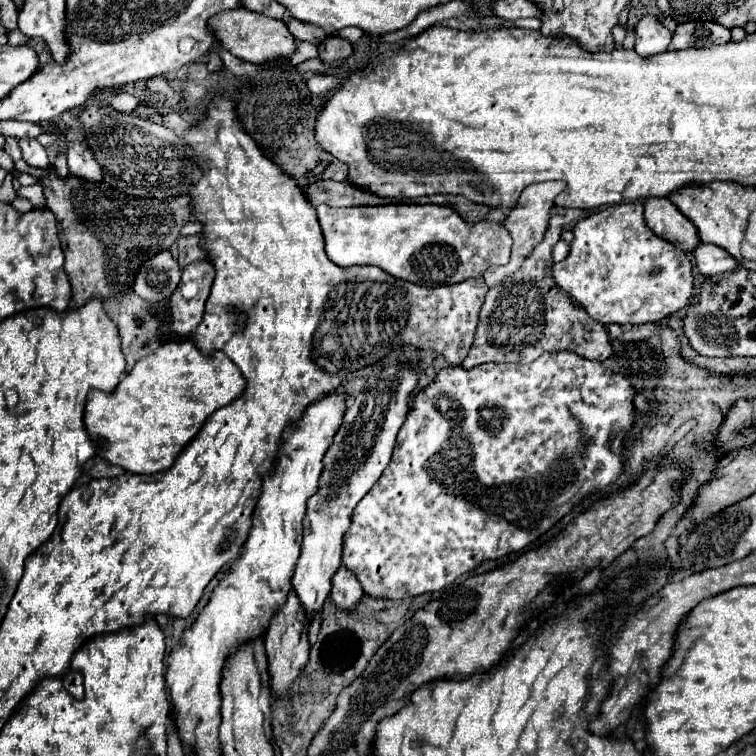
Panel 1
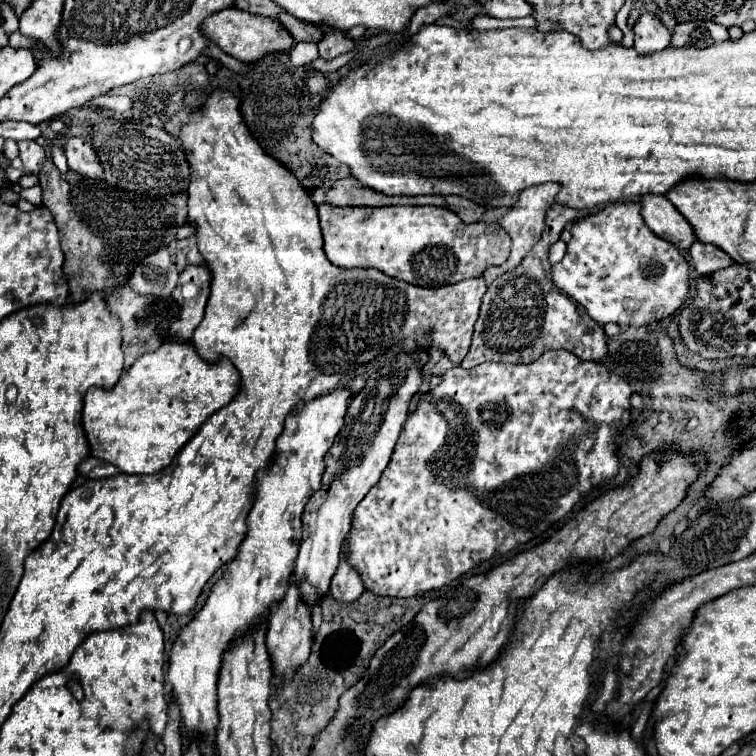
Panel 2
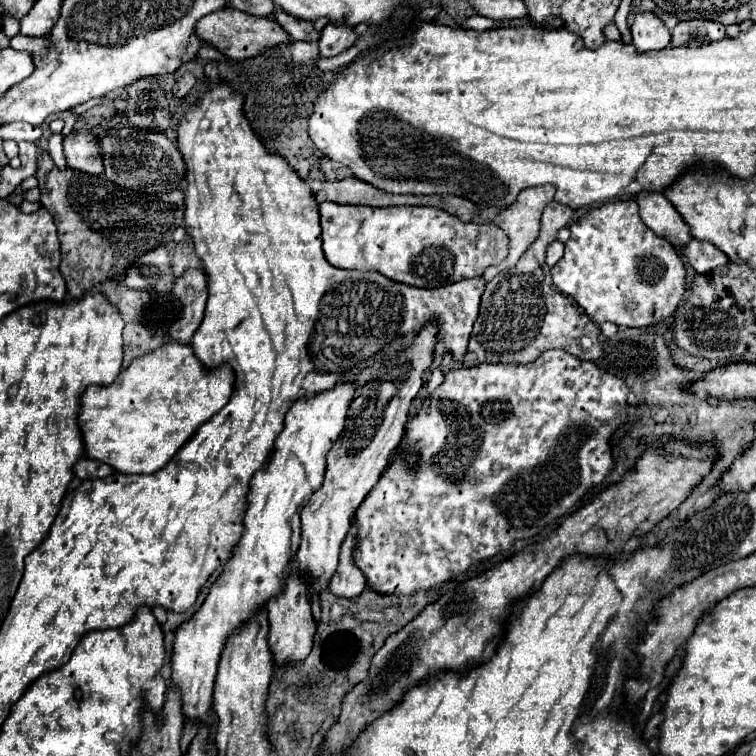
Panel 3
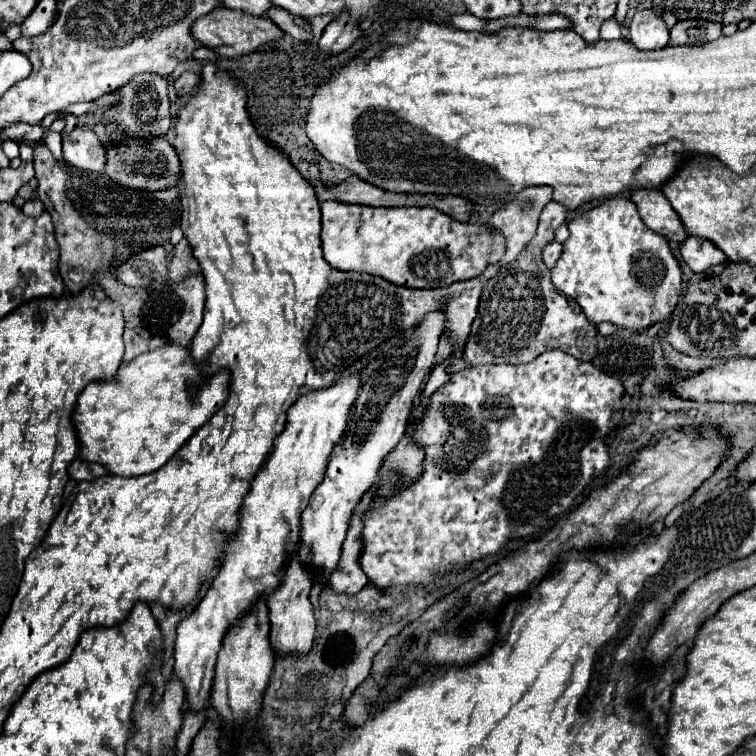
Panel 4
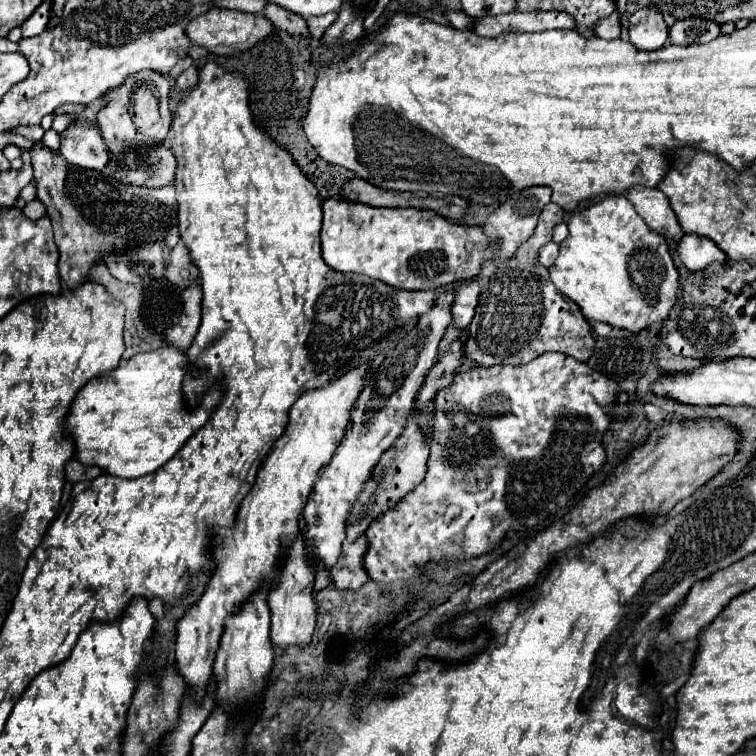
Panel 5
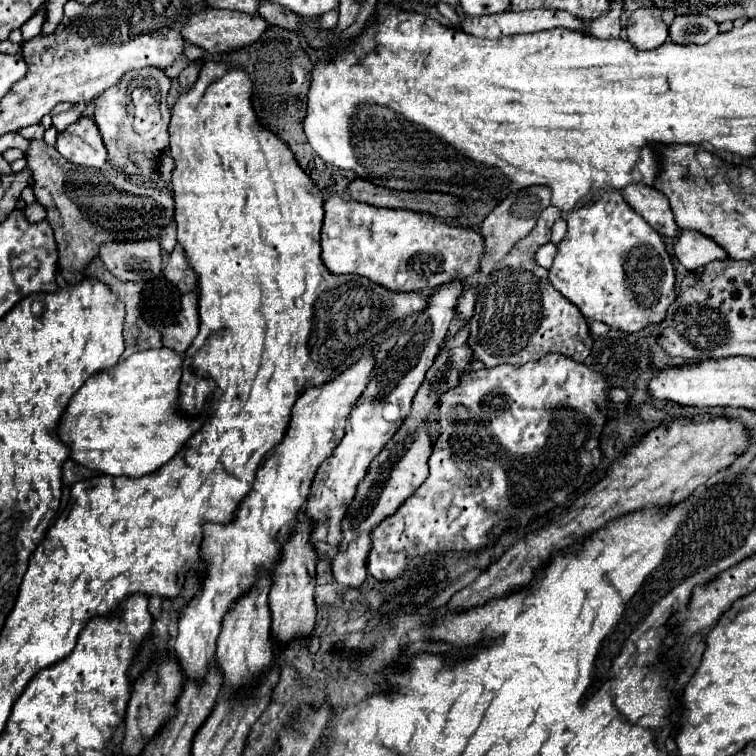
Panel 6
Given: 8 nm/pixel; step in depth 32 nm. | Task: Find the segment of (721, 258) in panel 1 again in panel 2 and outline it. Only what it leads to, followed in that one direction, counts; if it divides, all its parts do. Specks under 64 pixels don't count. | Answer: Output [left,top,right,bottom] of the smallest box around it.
[690,242,734,276]

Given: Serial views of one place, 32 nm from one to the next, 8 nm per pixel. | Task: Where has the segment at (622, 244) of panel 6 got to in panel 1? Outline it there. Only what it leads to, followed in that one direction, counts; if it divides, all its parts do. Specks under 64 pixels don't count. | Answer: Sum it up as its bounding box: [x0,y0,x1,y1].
[552,202,694,326]

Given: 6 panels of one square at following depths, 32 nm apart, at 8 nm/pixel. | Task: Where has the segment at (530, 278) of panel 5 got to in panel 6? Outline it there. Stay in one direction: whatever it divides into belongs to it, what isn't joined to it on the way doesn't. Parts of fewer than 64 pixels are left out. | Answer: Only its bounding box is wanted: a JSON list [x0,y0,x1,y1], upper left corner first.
[468,206,592,368]

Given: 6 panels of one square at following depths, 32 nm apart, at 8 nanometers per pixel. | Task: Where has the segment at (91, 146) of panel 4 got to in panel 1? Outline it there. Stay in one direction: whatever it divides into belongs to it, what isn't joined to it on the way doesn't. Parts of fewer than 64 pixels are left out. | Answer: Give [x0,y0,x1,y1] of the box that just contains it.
[66,142,102,182]

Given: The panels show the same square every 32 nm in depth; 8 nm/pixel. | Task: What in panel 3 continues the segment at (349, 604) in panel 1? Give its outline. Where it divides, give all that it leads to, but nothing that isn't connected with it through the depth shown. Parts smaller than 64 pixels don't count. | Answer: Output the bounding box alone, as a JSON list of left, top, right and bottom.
[330,526,366,598]

